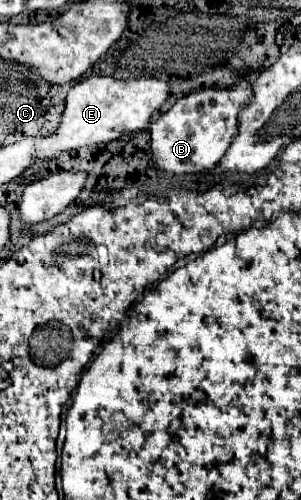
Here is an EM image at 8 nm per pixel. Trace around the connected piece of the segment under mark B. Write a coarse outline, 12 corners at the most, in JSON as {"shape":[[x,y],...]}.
{"shape":[[249,81],[181,97],[151,125],[161,173],[213,169]]}

